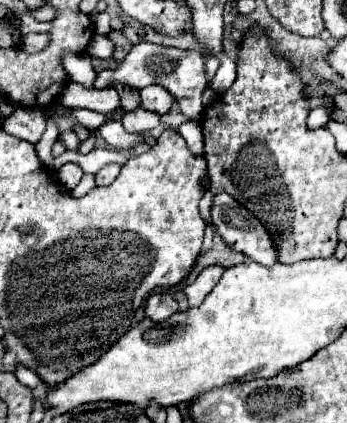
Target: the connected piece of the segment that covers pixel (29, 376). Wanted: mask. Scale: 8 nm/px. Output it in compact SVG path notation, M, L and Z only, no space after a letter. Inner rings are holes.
M18 364L18 368L16 368L16 378L20 378L20 382L24 382L24 386L28 386L28 388L36 388L40 384L40 378L22 364Z

